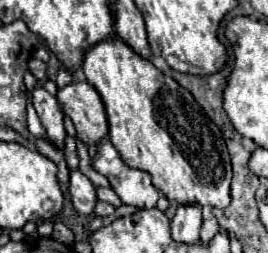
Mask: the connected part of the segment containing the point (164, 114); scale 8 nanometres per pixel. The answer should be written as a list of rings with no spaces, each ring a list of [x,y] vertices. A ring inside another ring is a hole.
[[[119,37],[101,41],[93,45],[83,59],[83,71],[87,81],[99,91],[109,119],[109,141],[119,151],[121,159],[133,167],[147,171],[153,185],[161,195],[175,205],[211,205],[225,209],[231,201],[231,159],[227,145],[221,137],[219,127],[207,117],[207,113],[197,105],[193,95],[183,89],[173,77],[163,75],[153,67],[151,61],[139,57],[131,51]]]

